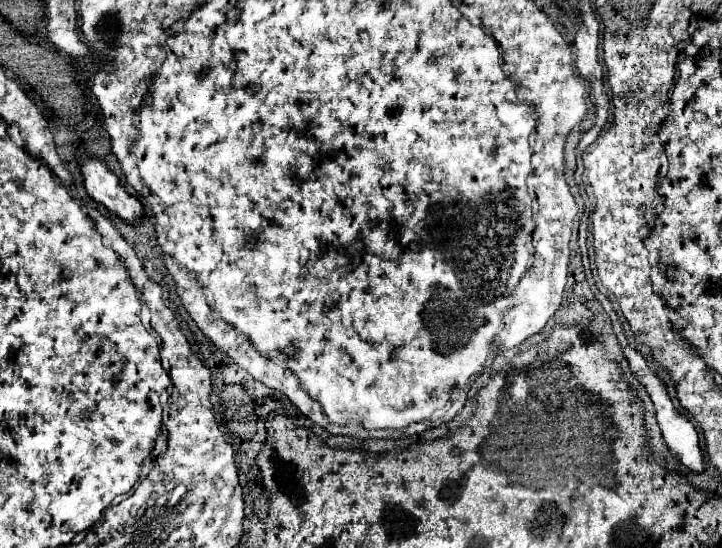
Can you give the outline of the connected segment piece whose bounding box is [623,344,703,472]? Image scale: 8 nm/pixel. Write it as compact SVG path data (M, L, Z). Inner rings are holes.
M627 344L625 348L623 348L623 352L625 352L625 358L629 360L629 366L631 366L631 372L639 378L639 382L647 388L647 392L649 392L649 396L651 396L651 400L653 400L653 404L655 404L655 416L657 416L657 424L659 424L659 428L661 428L661 434L663 434L663 440L665 440L665 444L669 446L669 450L671 450L671 454L673 456L677 456L689 470L693 470L693 472L701 472L703 470L703 456L701 456L701 448L699 448L699 438L697 438L697 432L695 432L695 428L693 428L693 424L683 416L683 414L679 414L677 410L675 410L675 406L673 406L673 402L671 402L671 398L669 398L669 392L667 392L667 386L663 384L663 380L649 368L649 364L647 364L647 360L645 360L645 356L641 354L641 352L637 352L631 344Z

